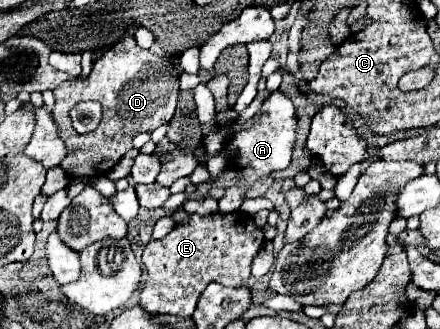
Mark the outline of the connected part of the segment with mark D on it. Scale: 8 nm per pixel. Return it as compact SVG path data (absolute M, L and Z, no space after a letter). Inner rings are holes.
M126 37L94 61L88 77L68 79L58 85L58 89L54 89L54 97L54 121L58 123L60 137L66 143L66 157L60 167L68 177L102 177L124 153L132 149L136 133L150 133L172 119L178 99L178 69L168 57L158 57L152 51L142 49L134 37ZM90 99L102 105L102 121L94 133L78 135L70 121L70 109L80 101Z

